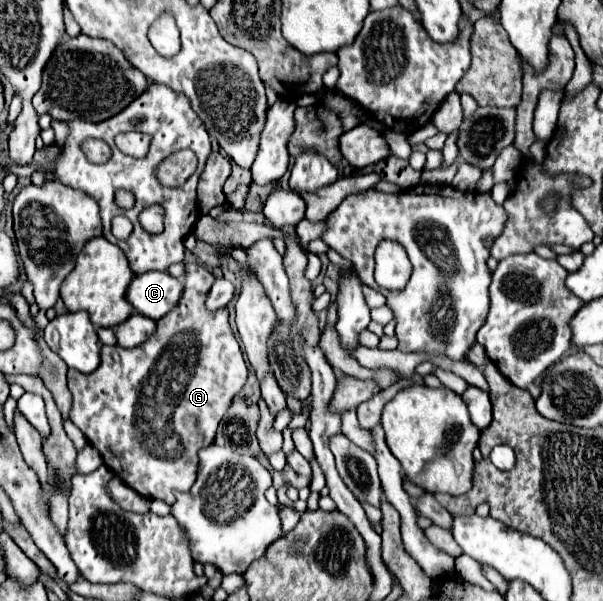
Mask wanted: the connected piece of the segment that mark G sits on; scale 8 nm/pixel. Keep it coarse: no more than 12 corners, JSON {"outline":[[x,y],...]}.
{"outline":[[214,276],[68,370],[70,420],[144,498],[188,492],[248,378]]}

